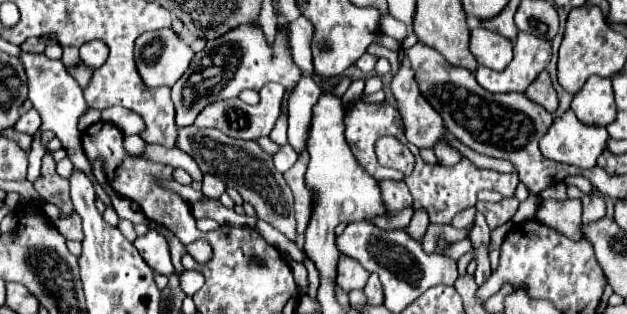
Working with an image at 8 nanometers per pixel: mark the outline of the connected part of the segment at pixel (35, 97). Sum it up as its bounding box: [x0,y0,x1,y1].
[20,52,113,207]

